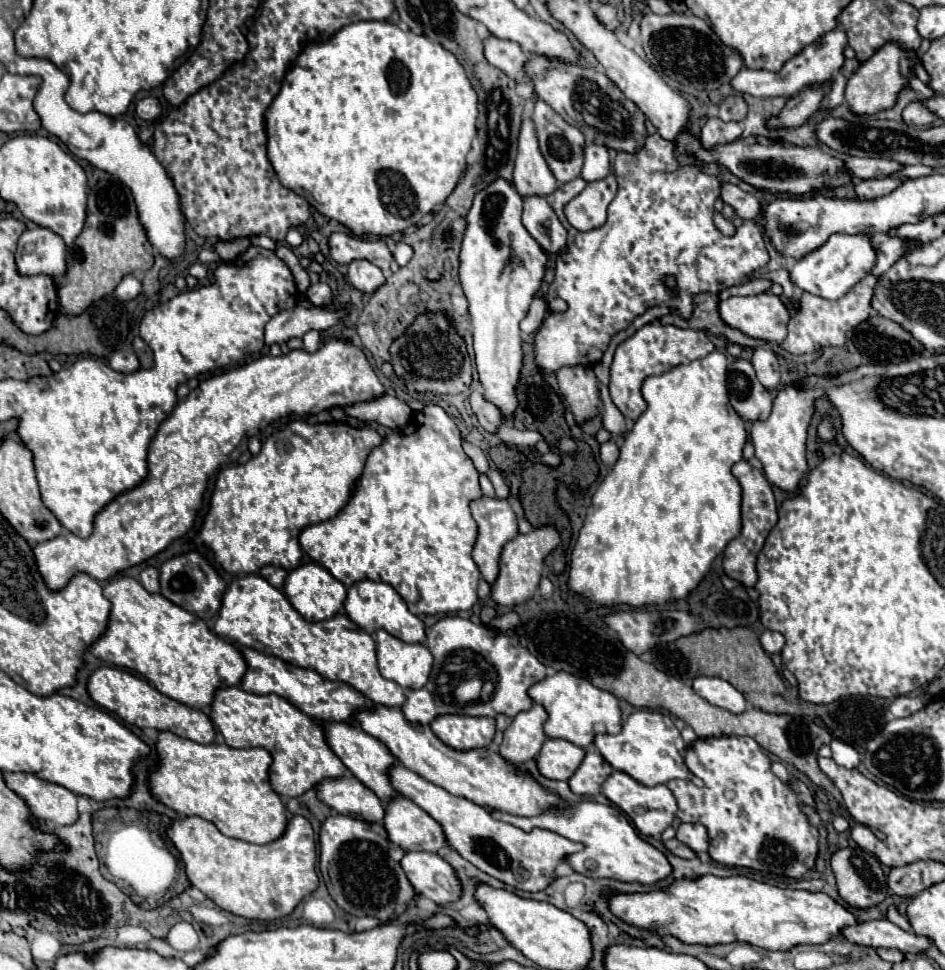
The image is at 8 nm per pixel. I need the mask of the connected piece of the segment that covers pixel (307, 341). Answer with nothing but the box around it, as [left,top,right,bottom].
[302,331,320,353]

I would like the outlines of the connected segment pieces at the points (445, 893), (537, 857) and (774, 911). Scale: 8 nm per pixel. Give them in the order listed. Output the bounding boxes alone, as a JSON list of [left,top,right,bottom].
[[402,851,462,905],[390,765,584,893],[610,875,858,951]]

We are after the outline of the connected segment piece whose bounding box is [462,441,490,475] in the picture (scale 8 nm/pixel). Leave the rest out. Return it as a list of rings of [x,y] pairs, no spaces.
[[[462,441],[462,445],[464,445],[464,451],[466,451],[466,455],[474,461],[474,467],[478,469],[478,473],[482,473],[482,475],[486,475],[488,473],[488,469],[490,469],[490,463],[488,463],[488,457],[476,447],[476,445],[472,445],[472,443],[468,443],[468,441]]]

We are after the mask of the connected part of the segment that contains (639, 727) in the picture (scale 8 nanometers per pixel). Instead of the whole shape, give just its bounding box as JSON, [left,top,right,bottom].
[594,711,696,785]

